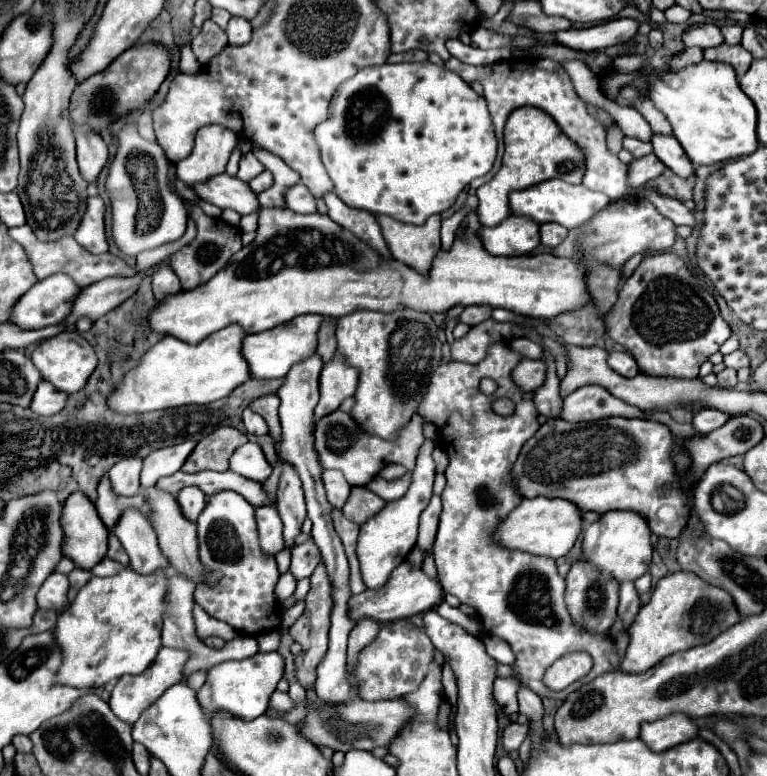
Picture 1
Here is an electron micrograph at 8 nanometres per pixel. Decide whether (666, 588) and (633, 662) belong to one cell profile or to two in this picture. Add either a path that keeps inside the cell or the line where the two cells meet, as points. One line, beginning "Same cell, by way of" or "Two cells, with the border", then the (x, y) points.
Same cell, by way of (672, 609), (653, 638), (649, 659), (634, 666)

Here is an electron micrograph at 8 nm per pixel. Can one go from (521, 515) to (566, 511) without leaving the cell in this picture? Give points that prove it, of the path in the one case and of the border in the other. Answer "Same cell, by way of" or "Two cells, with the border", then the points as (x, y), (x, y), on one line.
Same cell, by way of (538, 507)

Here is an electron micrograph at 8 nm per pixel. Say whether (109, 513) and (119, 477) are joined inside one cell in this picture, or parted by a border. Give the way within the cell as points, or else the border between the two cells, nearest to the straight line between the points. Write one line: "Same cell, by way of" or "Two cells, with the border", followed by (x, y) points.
Two cells, with the border (107, 477), (109, 478), (112, 490), (116, 494), (119, 494), (120, 496), (132, 497), (141, 494), (142, 492)

